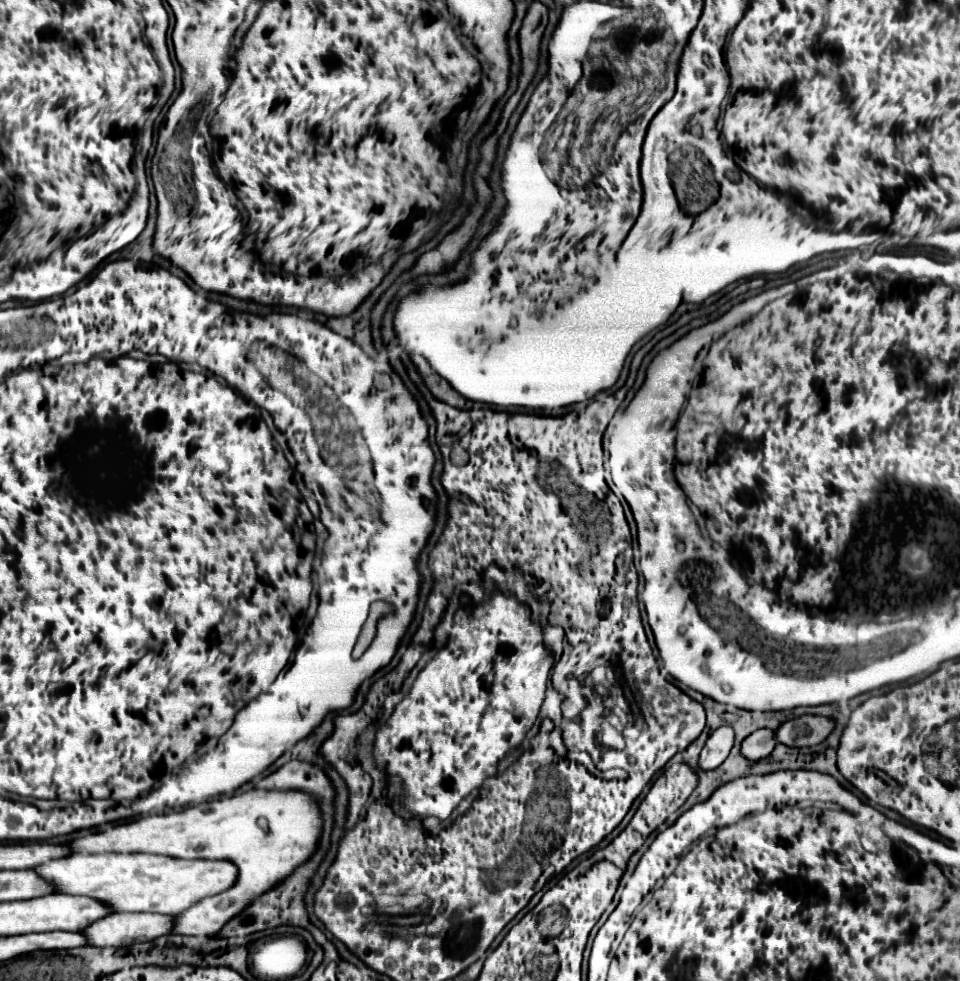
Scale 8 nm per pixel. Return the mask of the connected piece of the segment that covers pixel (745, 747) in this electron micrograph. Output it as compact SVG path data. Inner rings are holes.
M756 730L754 734L750 734L744 742L742 742L742 756L748 760L762 760L766 756L770 756L770 752L776 746L776 736L774 730Z

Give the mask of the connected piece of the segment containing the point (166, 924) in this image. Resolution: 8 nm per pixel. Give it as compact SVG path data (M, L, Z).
M152 912L140 914L110 914L82 932L88 936L90 946L122 946L128 940L136 942L152 942L160 936L168 934L172 924L172 916L160 916Z

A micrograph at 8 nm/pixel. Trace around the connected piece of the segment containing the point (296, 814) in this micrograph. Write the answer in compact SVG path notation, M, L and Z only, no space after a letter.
M248 790L230 798L208 800L188 806L172 814L156 814L154 818L140 818L128 824L114 826L106 832L96 832L70 842L74 852L150 852L176 858L228 858L238 864L238 882L216 896L204 898L188 912L176 916L174 934L210 936L224 928L232 916L238 916L260 892L268 892L284 876L306 864L322 836L320 802L312 800L308 792L264 792Z

